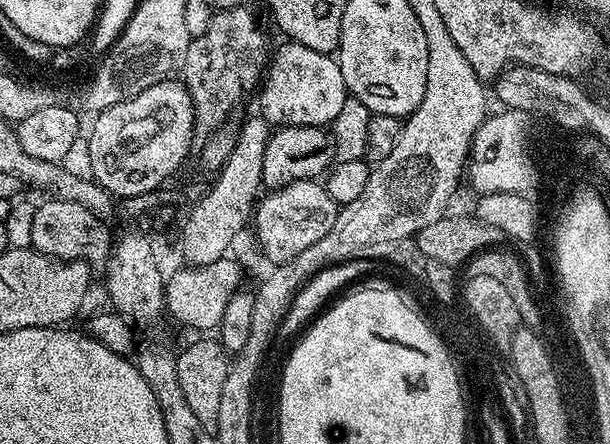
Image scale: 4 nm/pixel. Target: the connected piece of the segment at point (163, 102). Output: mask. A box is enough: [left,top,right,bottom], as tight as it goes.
[86,80,195,200]

